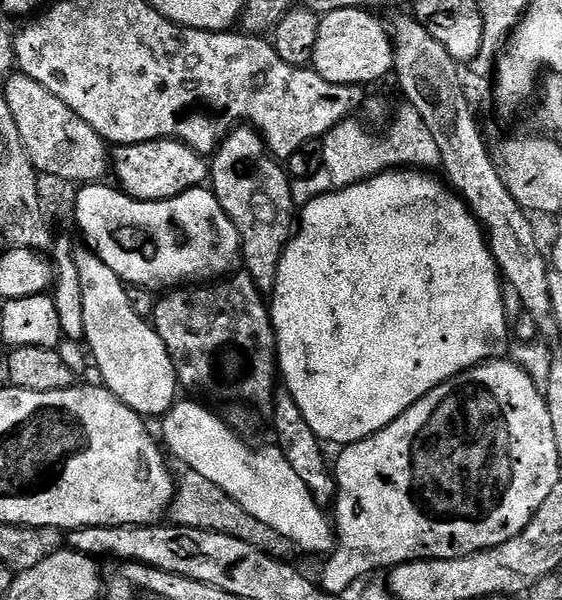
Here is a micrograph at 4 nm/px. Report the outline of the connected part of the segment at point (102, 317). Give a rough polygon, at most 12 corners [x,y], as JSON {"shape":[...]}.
{"shape":[[93,249],[75,252],[84,345],[105,388],[165,418],[178,372],[127,286]]}

